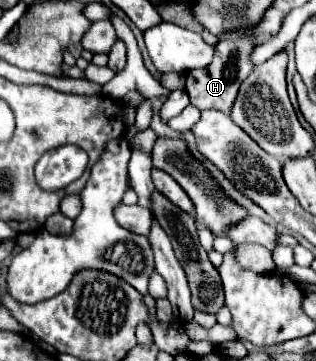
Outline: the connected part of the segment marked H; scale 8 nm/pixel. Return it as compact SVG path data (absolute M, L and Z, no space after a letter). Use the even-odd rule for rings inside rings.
M228 33L222 35L216 43L216 57L214 61L204 69L194 69L186 73L186 93L190 97L190 103L198 109L220 109L224 113L230 113L232 101L236 99L240 83L250 75L252 63L248 61L254 43L252 33Z

